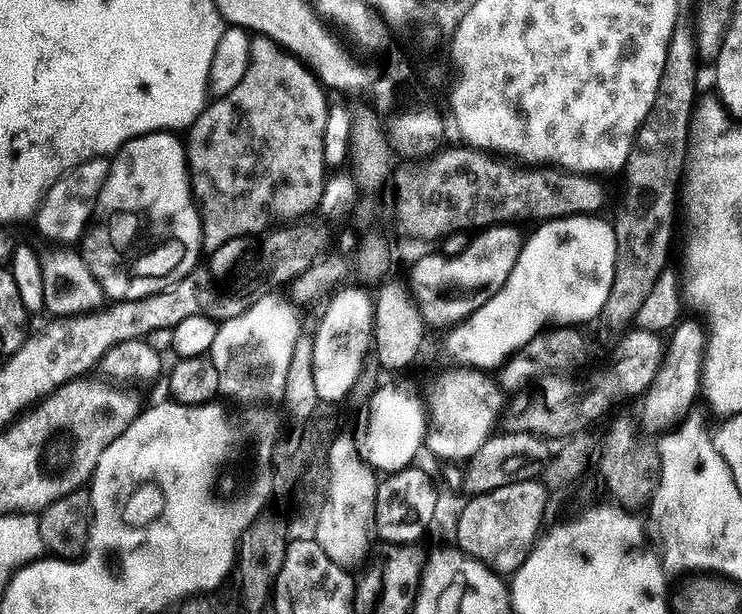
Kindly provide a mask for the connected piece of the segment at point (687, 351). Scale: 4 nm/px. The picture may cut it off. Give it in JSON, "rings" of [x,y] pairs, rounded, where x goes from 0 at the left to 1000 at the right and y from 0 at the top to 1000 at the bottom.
{"rings":[[[922,518],[912,526],[910,534],[904,536],[904,547],[902,557],[900,554],[898,557],[898,578],[891,588],[889,603],[865,647],[867,689],[880,691],[881,695],[889,697],[888,700],[899,699],[914,671],[920,673],[923,664],[934,660],[933,648],[941,642],[949,603],[950,529],[945,523],[942,528],[938,521]]]}

